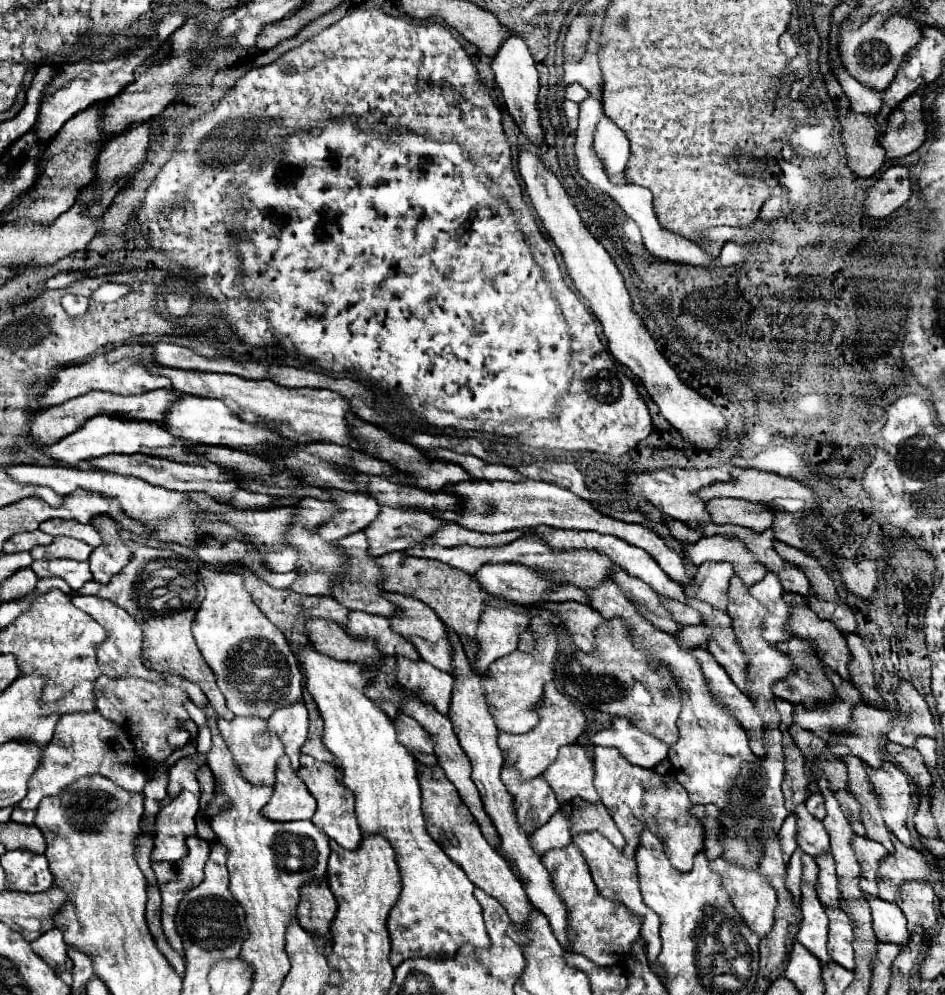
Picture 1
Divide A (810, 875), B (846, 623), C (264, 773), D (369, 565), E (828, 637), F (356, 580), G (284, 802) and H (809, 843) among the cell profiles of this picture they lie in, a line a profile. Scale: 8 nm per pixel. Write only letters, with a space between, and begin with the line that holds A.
A
B
C
D F
E
G
H

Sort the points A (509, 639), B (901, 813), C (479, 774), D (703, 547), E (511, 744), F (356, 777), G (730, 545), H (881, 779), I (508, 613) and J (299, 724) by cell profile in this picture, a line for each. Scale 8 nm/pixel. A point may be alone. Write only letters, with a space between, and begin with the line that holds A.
A I
B H
C
D G
E
F
J

